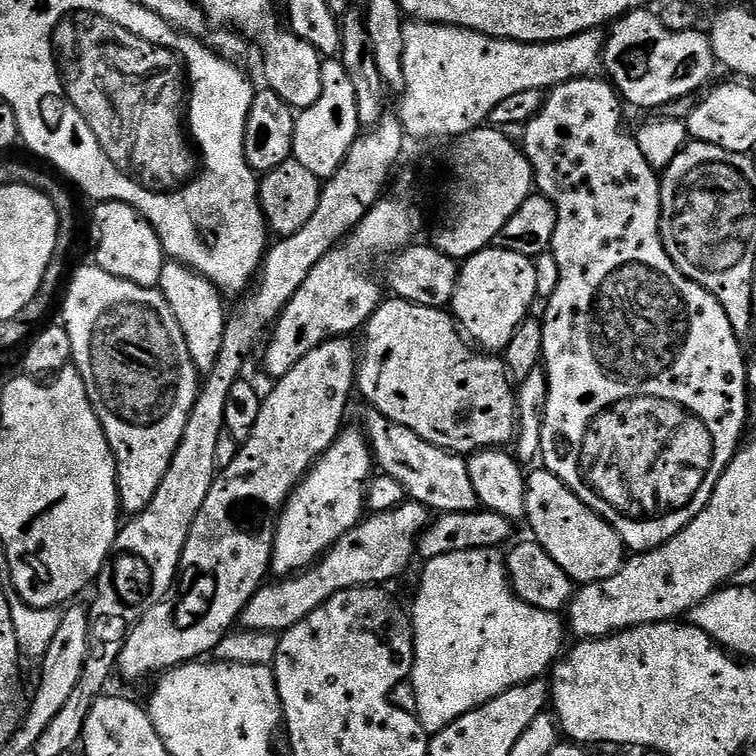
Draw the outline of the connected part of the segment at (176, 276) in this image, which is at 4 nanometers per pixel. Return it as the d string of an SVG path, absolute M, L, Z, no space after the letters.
M175 262L165 263L158 287L170 310L174 310L178 326L182 326L182 338L186 338L186 350L190 350L190 358L197 373L207 374L214 370L222 351L224 328L229 319L224 314L225 297L220 289L215 288L204 276L198 275L193 268Z

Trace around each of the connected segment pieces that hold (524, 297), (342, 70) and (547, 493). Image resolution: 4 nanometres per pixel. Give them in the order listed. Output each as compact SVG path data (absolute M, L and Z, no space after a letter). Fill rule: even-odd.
M489 246L469 256L459 265L456 289L450 305L461 333L477 349L488 354L503 353L514 338L514 330L529 319L532 303L537 303L538 274L531 256L514 254L499 246Z
M325 59L322 63L322 94L314 106L303 109L296 117L293 157L306 166L310 174L327 178L335 174L338 166L342 166L350 146L361 132L358 102L354 98L350 74L346 74L346 66L339 59Z
M547 470L539 471L527 473L526 510L524 511L526 524L532 527L532 532L536 535L533 536L535 543L542 545L546 554L550 554L550 558L554 558L554 562L558 562L558 566L562 566L565 574L577 585L602 582L618 574L626 559L626 547L619 534L598 513L588 509L557 476Z

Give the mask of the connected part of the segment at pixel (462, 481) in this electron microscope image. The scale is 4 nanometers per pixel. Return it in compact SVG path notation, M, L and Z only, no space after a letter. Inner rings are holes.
M373 408L366 409L362 416L362 431L377 469L403 486L409 501L423 504L436 514L446 512L474 512L480 508L480 499L474 494L470 482L467 461L457 453L426 442L409 427L386 419Z

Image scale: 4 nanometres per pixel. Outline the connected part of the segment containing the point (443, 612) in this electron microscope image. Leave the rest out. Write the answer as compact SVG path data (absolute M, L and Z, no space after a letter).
M495 548L462 550L458 554L442 554L442 558L434 558L423 565L420 589L410 607L412 645L416 655L412 660L410 685L416 699L414 715L429 734L441 732L450 722L462 718L462 714L470 714L470 710L498 698L498 694L506 690L541 679L542 672L536 669L536 648L565 635L563 619L548 624L547 607L536 609L516 595L509 569L504 569L500 554Z

